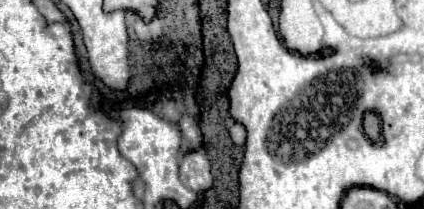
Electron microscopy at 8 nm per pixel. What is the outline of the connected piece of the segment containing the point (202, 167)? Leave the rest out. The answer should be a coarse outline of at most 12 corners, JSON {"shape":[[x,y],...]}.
{"shape":[[203,149],[183,157],[179,175],[185,187],[203,193],[213,185]]}

